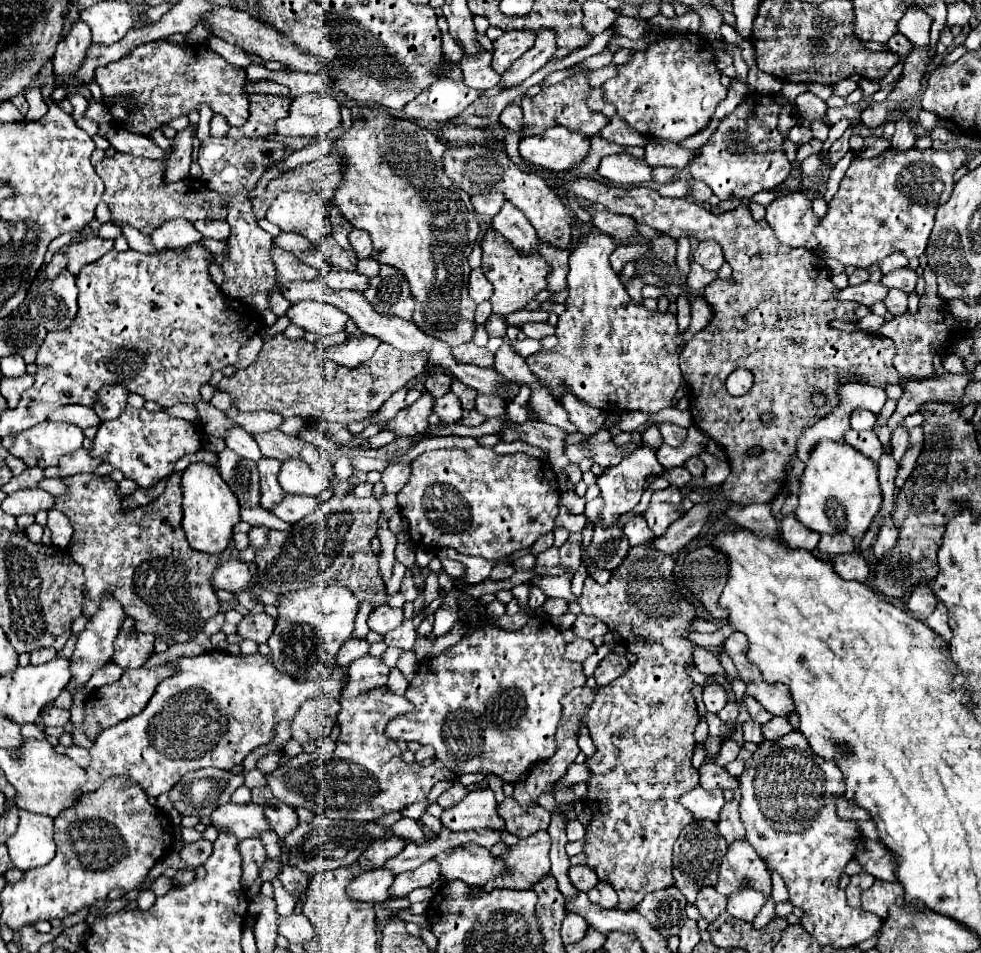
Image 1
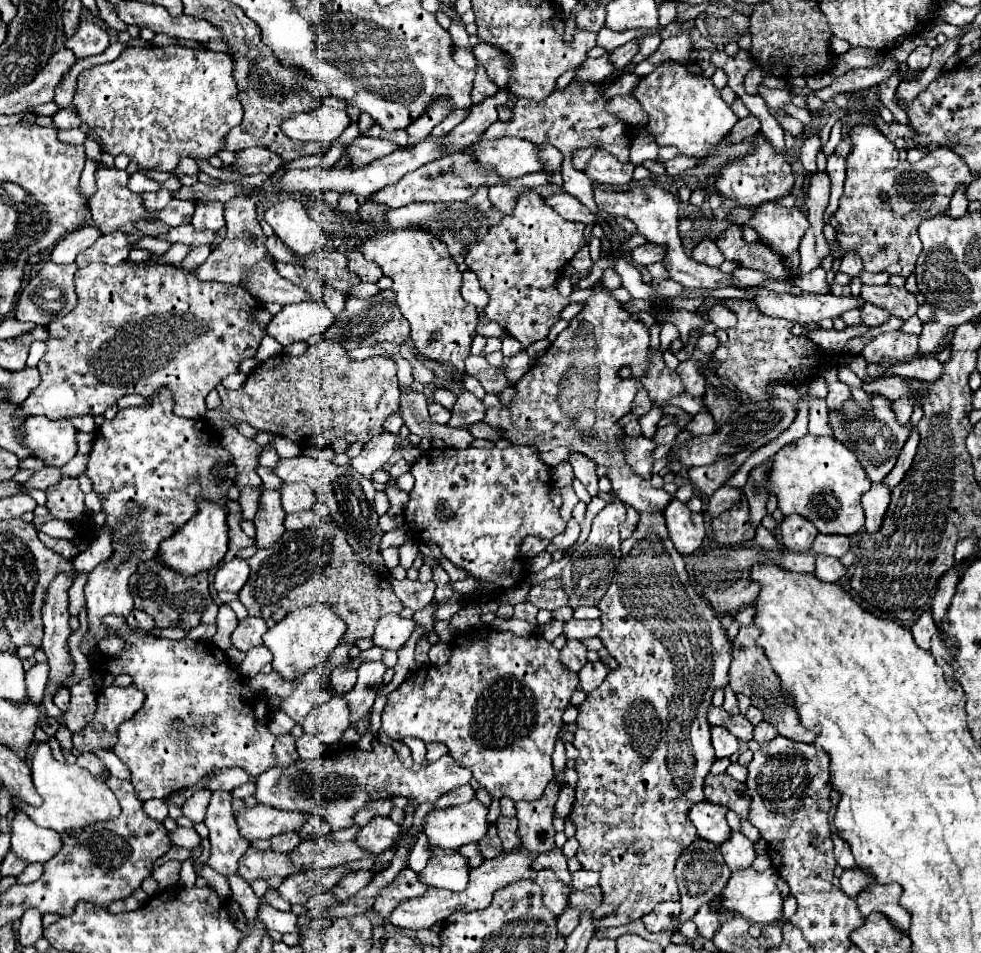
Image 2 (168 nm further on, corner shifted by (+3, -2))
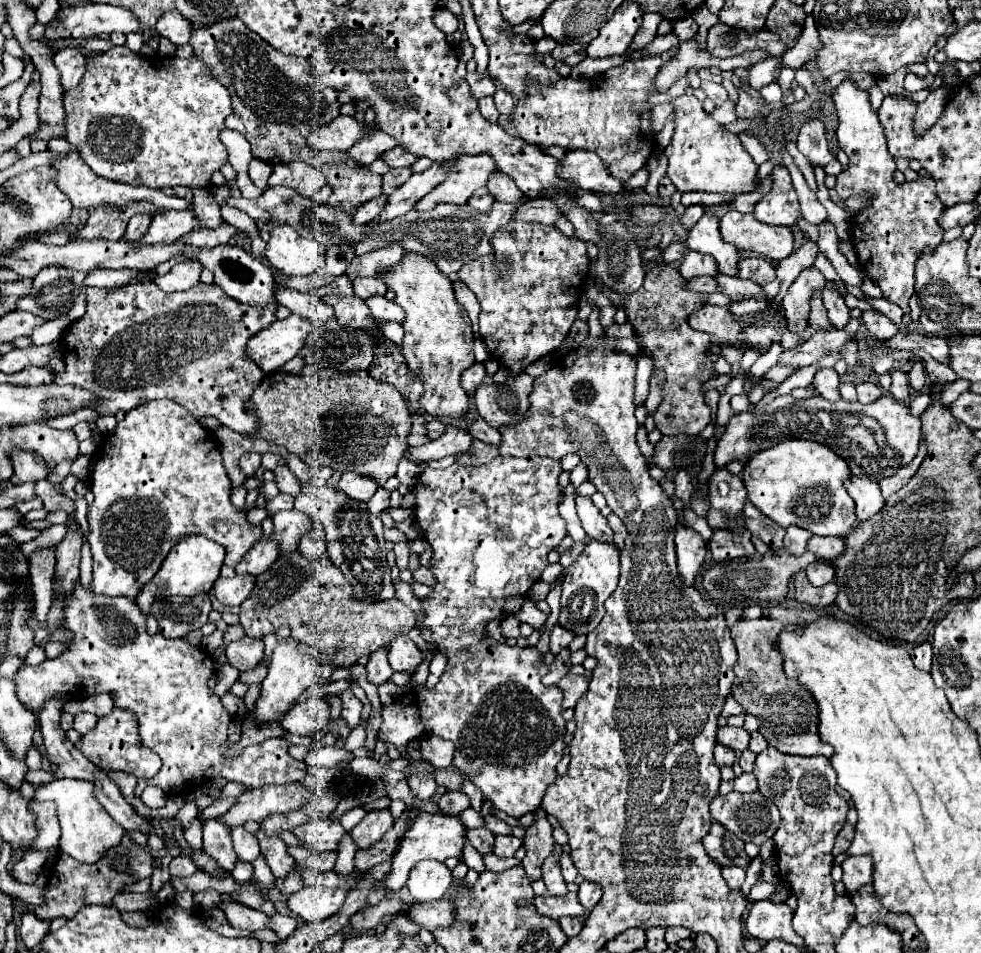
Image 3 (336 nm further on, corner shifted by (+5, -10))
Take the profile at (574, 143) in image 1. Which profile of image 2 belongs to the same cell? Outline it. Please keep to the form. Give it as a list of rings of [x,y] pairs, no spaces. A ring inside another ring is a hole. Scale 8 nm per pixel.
[[[504,137],[504,139],[478,143],[474,157],[484,165],[492,165],[496,173],[500,173],[500,177],[516,179],[526,173],[544,169],[544,161],[540,159],[540,153],[542,147],[532,141]]]

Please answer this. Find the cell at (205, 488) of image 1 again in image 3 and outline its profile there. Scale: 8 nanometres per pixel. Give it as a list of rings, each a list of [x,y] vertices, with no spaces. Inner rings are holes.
[[[200,535],[184,537],[182,541],[178,541],[178,545],[170,551],[170,555],[162,563],[162,567],[158,569],[154,579],[150,583],[146,583],[146,587],[142,587],[140,595],[136,597],[136,603],[140,605],[142,613],[148,615],[152,603],[158,599],[166,599],[172,595],[194,597],[200,593],[208,593],[220,575],[220,567],[224,563],[224,553],[226,551],[222,545],[218,545],[206,537],[200,537]]]

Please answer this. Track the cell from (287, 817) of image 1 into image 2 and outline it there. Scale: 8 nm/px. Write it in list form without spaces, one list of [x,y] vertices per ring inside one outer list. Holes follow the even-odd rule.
[[[288,831],[288,833],[274,835],[270,841],[272,841],[272,849],[274,849],[274,851],[290,853],[294,847],[298,847],[300,837],[298,837],[298,833],[296,833],[296,831]]]

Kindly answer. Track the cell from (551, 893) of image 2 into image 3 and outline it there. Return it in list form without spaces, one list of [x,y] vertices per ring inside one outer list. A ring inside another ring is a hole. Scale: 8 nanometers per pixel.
[[[556,845],[554,851],[546,857],[546,863],[542,865],[542,879],[548,887],[548,895],[566,895],[566,883],[562,879],[560,873],[560,855],[562,855],[562,847]]]

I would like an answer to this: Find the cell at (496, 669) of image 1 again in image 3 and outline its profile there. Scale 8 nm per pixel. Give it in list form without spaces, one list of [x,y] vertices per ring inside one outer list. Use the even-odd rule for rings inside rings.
[[[492,637],[462,655],[448,659],[446,671],[434,689],[416,687],[410,695],[404,695],[394,705],[382,709],[382,727],[378,731],[378,741],[404,747],[416,737],[436,735],[456,743],[454,767],[466,775],[496,809],[510,817],[522,817],[536,807],[540,807],[546,787],[556,779],[556,765],[564,755],[564,735],[566,721],[562,717],[562,691],[558,687],[542,685],[542,677],[548,667],[542,663],[542,653],[536,647],[510,647],[500,645]]]

